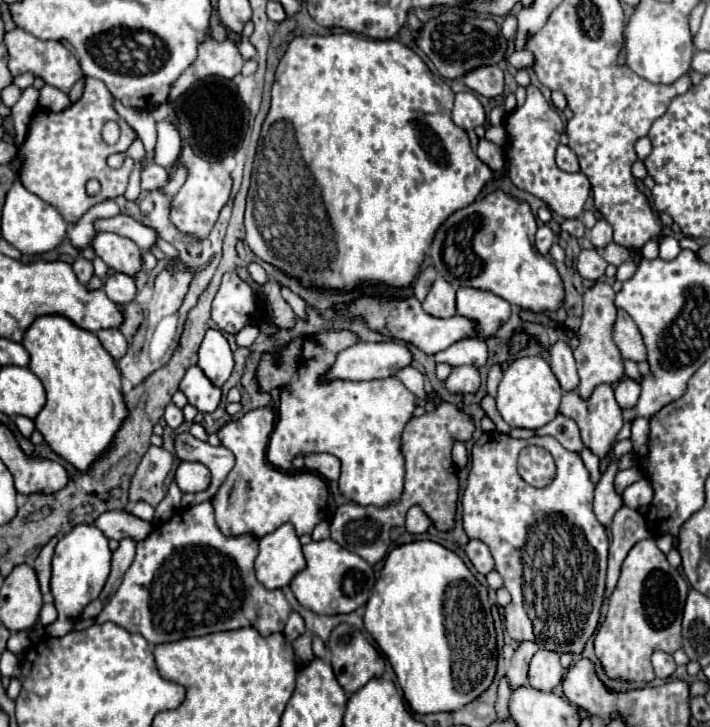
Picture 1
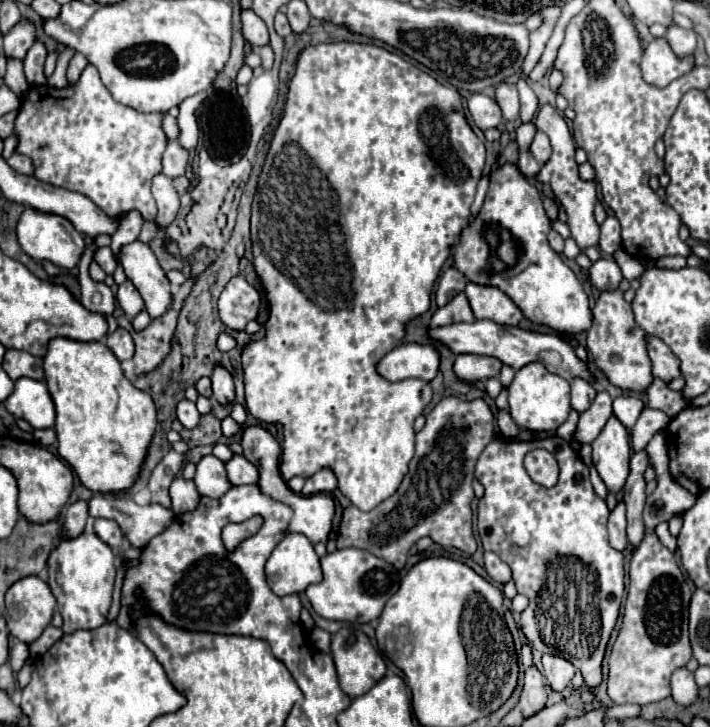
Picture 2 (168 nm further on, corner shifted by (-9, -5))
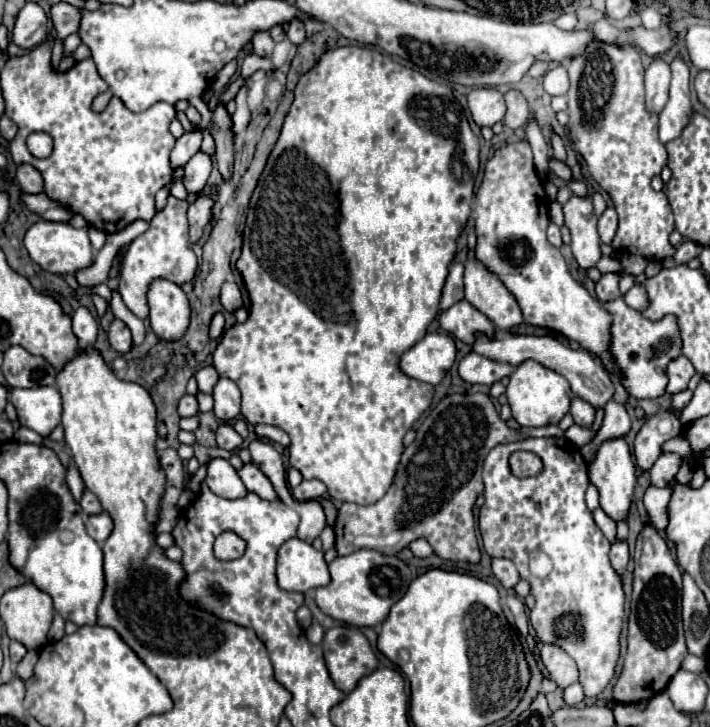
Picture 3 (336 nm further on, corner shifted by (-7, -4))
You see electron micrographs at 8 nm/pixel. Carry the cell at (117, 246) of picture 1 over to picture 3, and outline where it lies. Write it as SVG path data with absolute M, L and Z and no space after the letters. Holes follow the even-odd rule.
M154 280L148 290L150 326L164 342L180 340L190 326L190 304L182 288L168 280Z

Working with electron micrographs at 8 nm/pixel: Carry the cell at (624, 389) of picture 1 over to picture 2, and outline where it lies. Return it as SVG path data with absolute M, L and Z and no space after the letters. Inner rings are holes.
M622 395L622 397L614 399L614 415L622 421L622 425L626 429L632 429L634 427L634 423L638 421L642 409L644 409L644 403L638 397Z

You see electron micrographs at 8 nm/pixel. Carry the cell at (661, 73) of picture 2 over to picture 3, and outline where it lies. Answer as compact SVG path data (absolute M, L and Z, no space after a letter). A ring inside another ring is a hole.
M656 58L646 70L646 108L654 114L660 114L668 102L670 88L670 66Z

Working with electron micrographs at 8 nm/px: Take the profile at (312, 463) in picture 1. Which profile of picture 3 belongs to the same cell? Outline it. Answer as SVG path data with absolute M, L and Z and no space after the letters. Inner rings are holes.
M302 480L302 484L292 490L292 496L296 500L318 500L324 494L326 494L326 486L320 480Z

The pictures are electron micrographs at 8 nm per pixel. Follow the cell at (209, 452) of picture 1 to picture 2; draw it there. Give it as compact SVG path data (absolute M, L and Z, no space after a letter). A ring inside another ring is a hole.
M234 455L230 461L226 461L226 471L228 475L234 475L234 485L250 485L258 481L258 469L254 469L244 455Z

